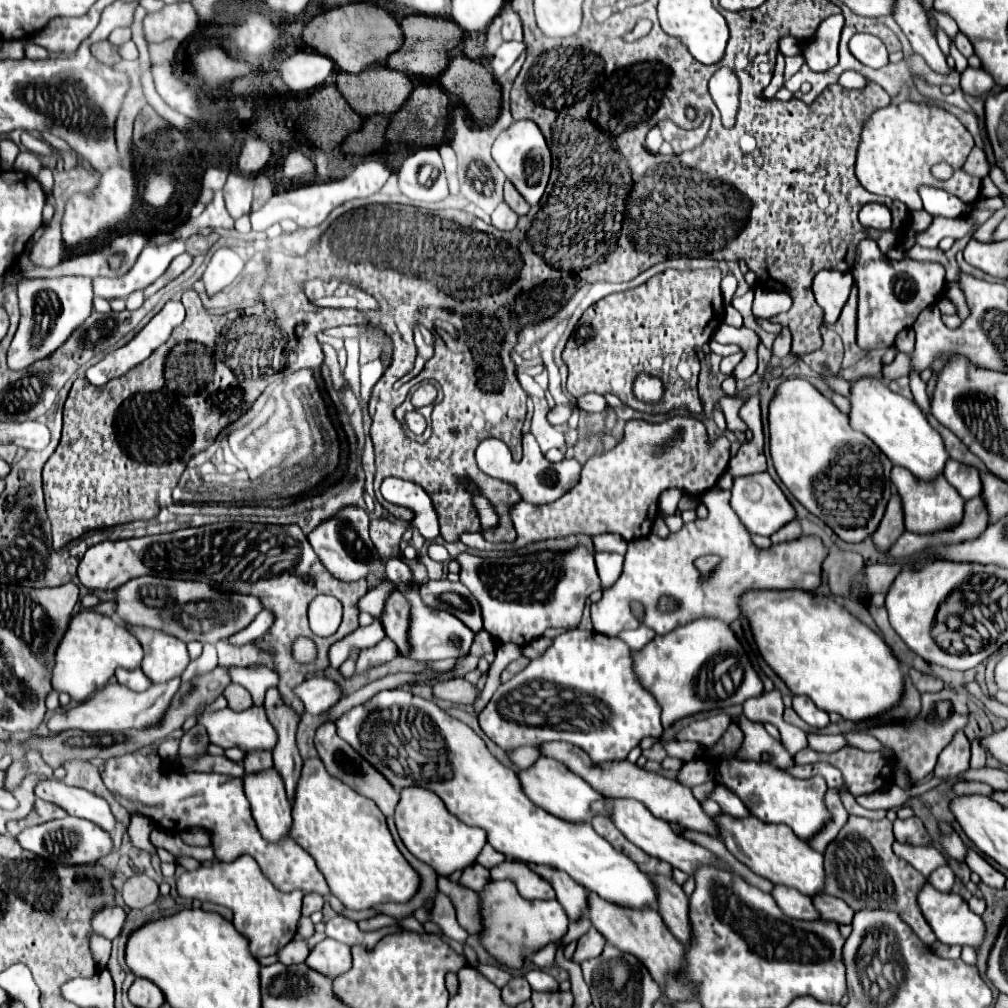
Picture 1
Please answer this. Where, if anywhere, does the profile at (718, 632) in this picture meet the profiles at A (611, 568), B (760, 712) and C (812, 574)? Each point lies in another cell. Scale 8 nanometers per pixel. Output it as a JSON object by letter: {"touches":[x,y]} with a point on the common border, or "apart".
{"A":"apart","B":{"touches":[753,697]},"C":{"touches":[694,619]}}

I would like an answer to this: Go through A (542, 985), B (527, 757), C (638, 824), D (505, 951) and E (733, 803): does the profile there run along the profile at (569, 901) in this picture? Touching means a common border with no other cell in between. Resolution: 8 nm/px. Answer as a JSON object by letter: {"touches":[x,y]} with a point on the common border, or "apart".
{"A":"apart","B":"apart","C":"apart","D":{"touches":[562,908]},"E":"apart"}

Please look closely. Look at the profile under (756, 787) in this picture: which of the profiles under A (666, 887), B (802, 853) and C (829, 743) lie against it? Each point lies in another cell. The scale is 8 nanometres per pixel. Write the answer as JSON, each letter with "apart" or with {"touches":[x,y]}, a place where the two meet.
{"A":"apart","B":{"touches":[780,824]},"C":"apart"}

